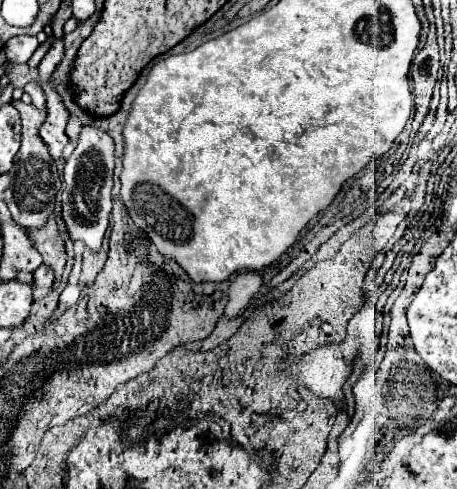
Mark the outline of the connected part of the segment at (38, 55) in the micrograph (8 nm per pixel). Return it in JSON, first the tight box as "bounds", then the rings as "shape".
{"bounds":[27,37,54,68],"shape":[[[47,37],[47,40],[43,44],[39,45],[35,53],[32,55],[31,59],[27,62],[29,67],[36,68],[39,65],[40,61],[49,50],[53,39],[54,37]]]}

